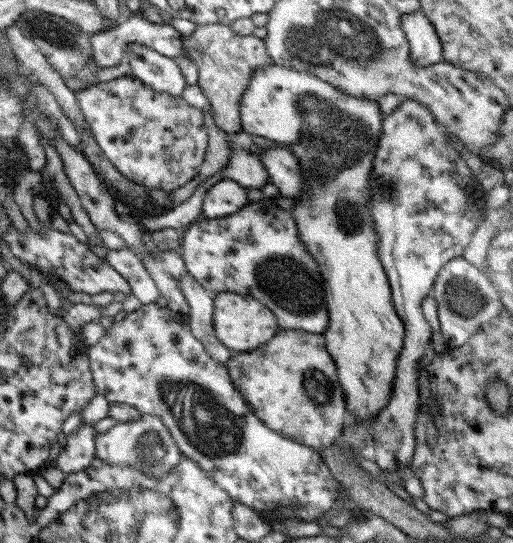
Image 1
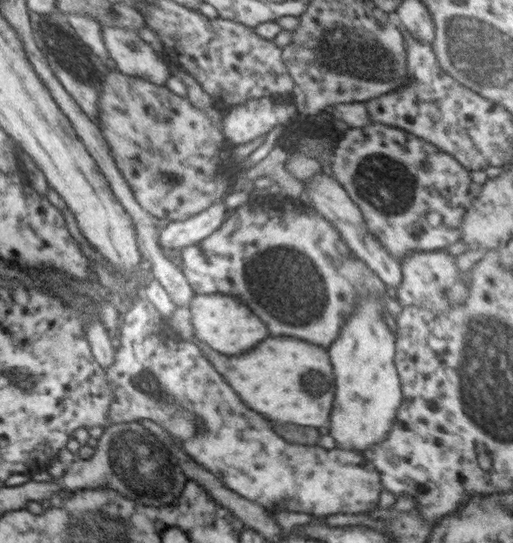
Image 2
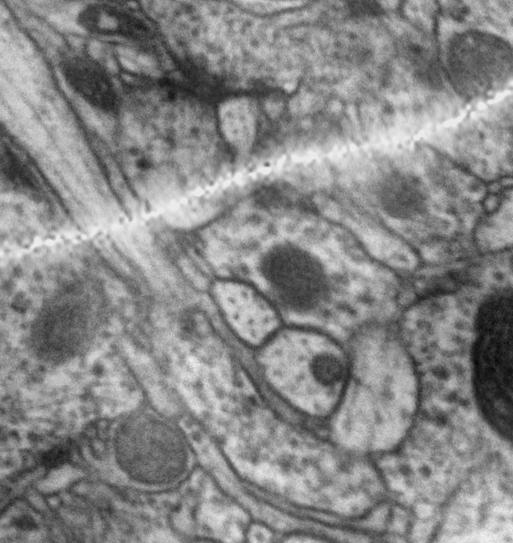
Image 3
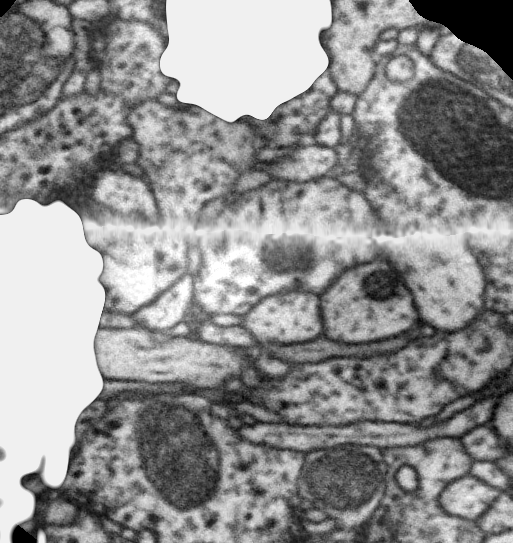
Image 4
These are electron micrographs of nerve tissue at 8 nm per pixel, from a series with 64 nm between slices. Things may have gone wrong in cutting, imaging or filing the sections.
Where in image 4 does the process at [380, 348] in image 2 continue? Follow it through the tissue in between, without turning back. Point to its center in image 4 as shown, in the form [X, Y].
[446, 278]

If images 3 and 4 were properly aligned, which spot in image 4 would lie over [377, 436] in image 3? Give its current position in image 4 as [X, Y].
[463, 289]

